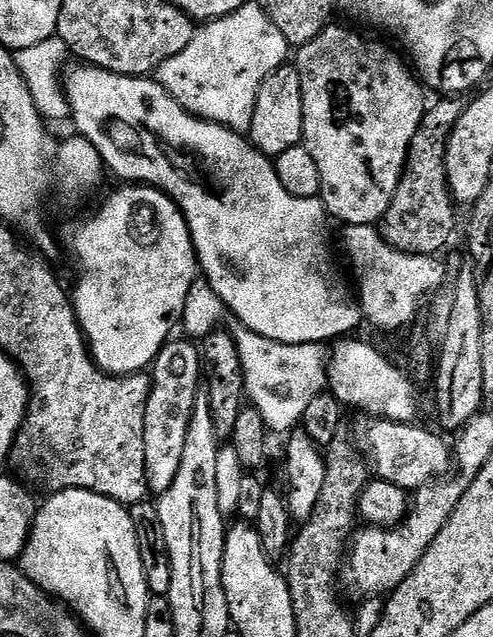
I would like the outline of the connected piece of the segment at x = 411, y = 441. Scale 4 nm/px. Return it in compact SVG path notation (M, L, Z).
M377 419L365 433L368 464L380 480L398 485L400 489L415 491L431 480L448 474L451 469L451 449L433 433L420 429L417 423L402 423Z

